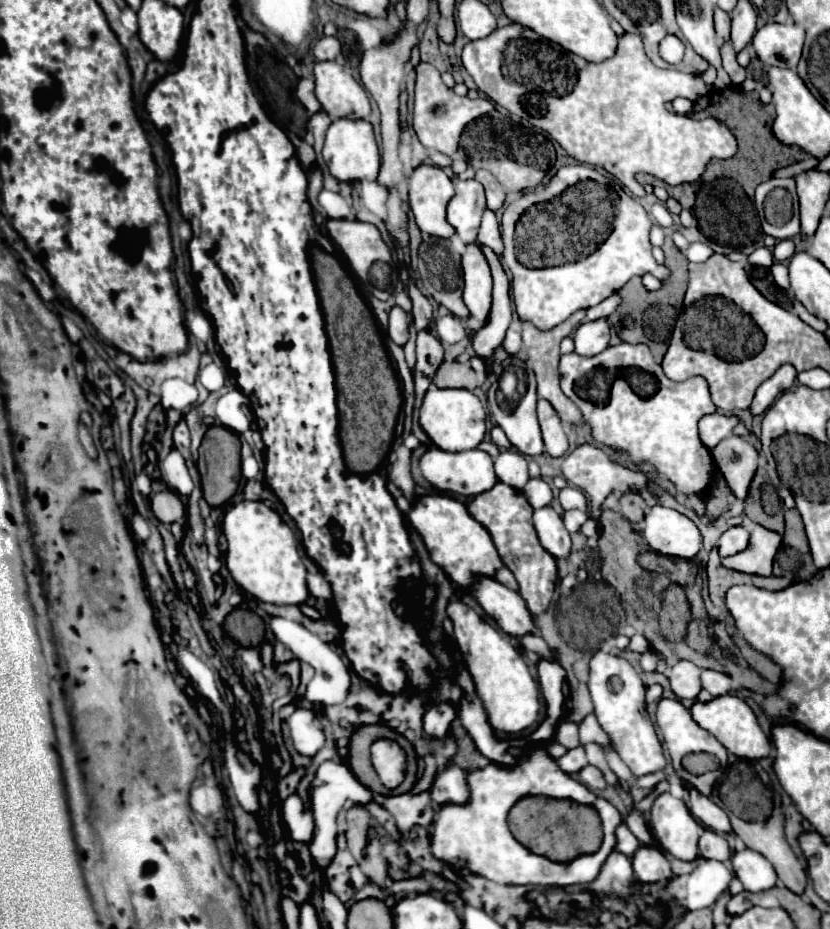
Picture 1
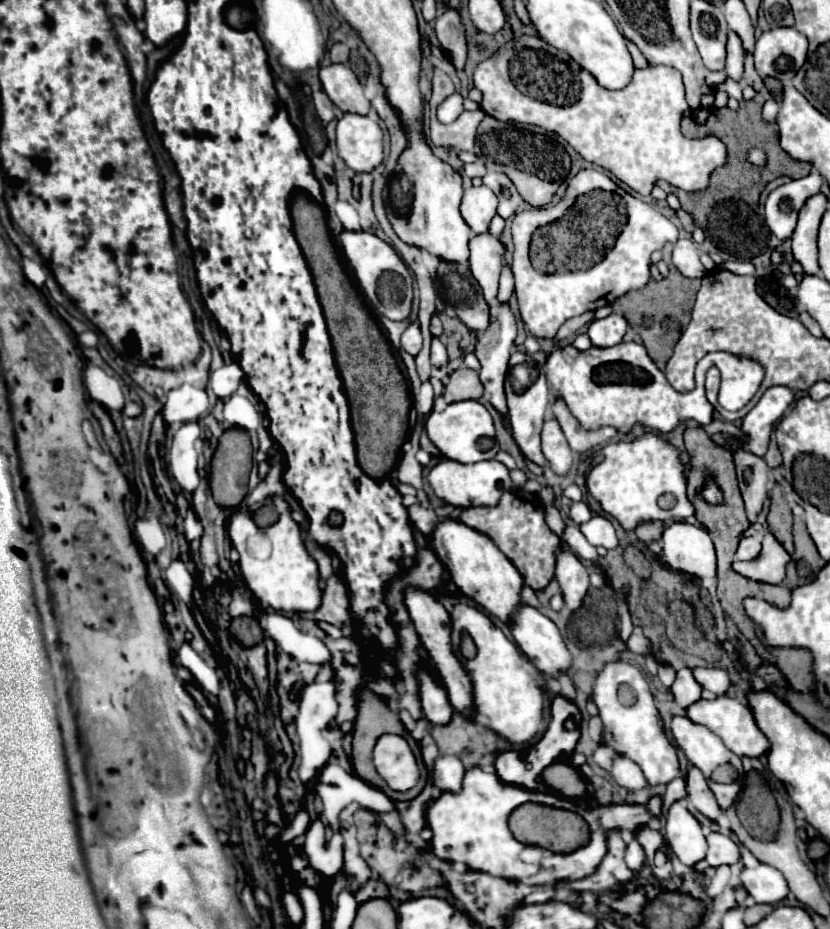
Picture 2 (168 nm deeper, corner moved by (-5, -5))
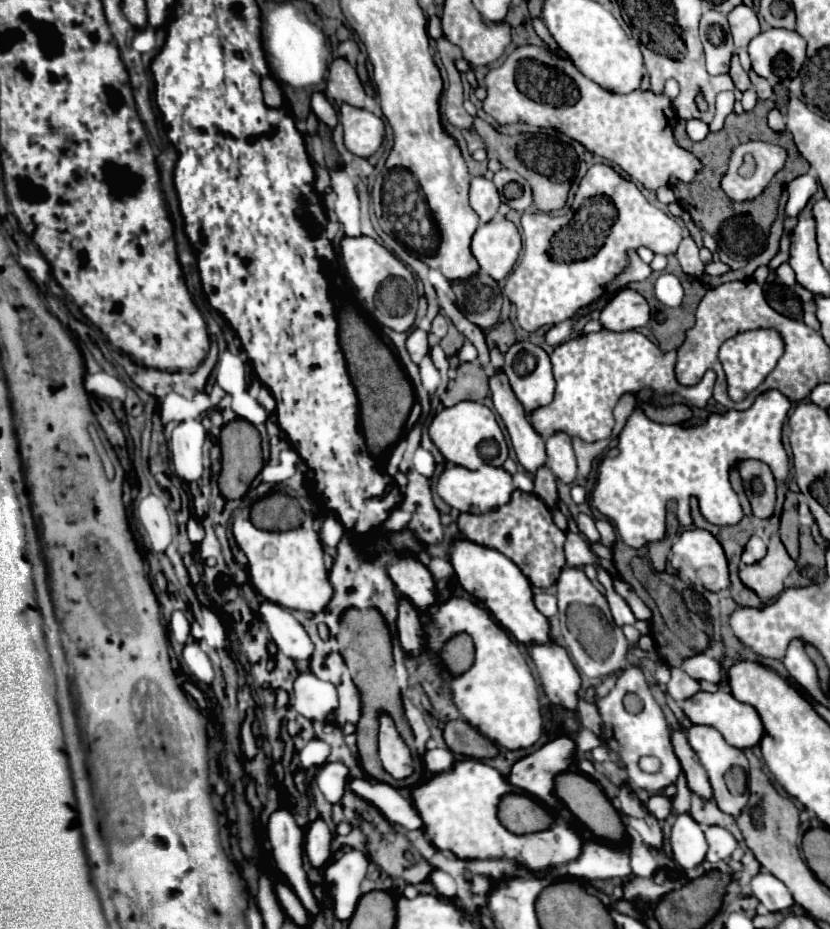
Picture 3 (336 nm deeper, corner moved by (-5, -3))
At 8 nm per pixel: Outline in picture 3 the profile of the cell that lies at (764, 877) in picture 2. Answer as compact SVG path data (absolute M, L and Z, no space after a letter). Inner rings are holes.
M768 871L752 877L752 893L768 911L784 911L794 903L788 887Z

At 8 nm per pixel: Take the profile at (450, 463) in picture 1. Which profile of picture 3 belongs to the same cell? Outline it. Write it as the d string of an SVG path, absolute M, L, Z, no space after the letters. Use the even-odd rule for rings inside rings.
M448 465L442 471L442 475L438 477L436 491L450 507L454 507L462 513L486 513L486 511L492 511L492 509L506 505L510 501L514 483L512 483L512 475L508 471L504 471L502 467L482 465L480 469L470 471L460 465Z

